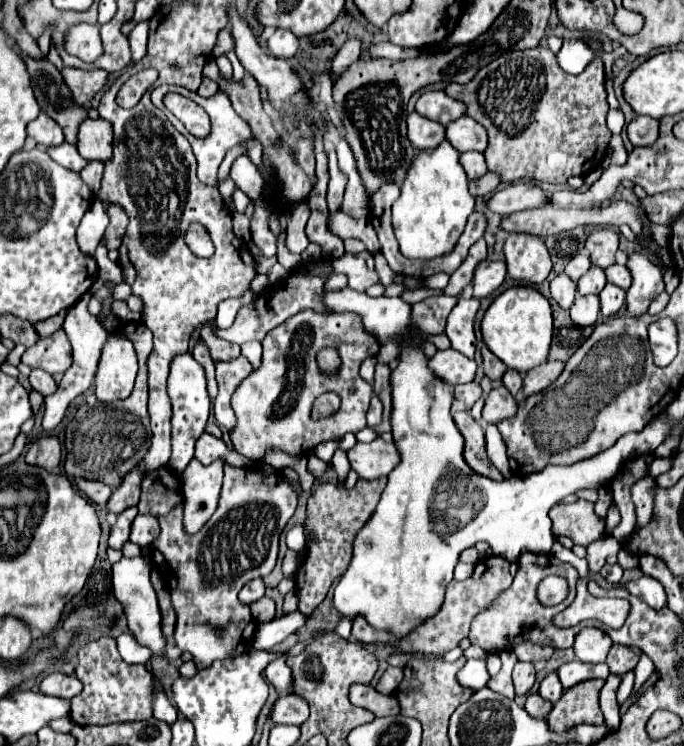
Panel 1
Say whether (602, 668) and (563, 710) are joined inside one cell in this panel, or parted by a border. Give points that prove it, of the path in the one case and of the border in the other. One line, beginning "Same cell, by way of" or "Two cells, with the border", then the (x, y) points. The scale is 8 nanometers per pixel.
Two cells, with the border (565, 690), (570, 689), (570, 687), (573, 687), (574, 685), (582, 684), (584, 681), (594, 679), (605, 680)

